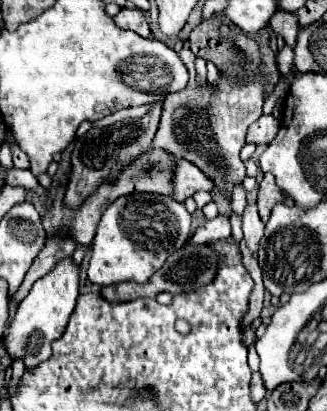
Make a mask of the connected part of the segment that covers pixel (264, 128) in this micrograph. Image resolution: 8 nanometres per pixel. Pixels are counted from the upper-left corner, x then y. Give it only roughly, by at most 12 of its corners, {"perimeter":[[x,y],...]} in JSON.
{"perimeter":[[263,114],[249,128],[247,142],[269,144],[279,132],[279,118]]}

